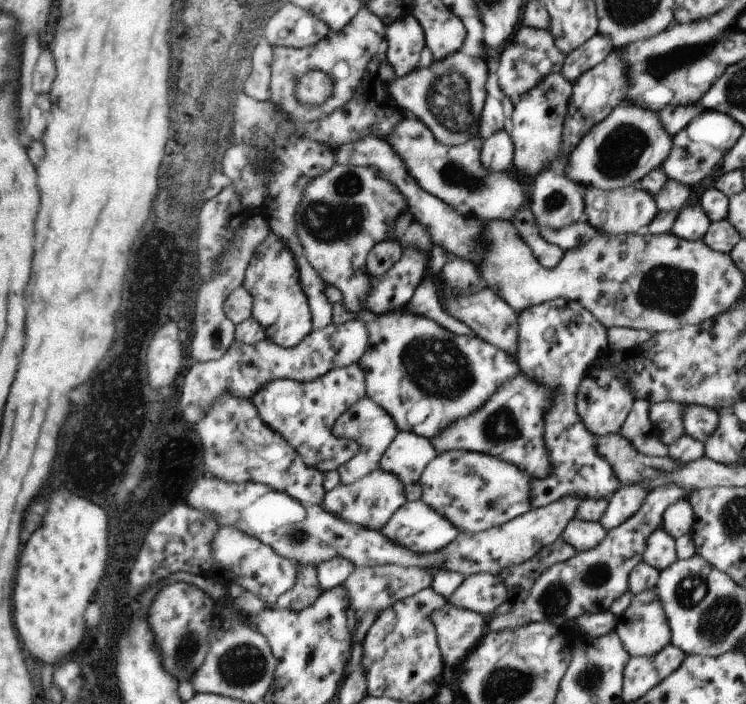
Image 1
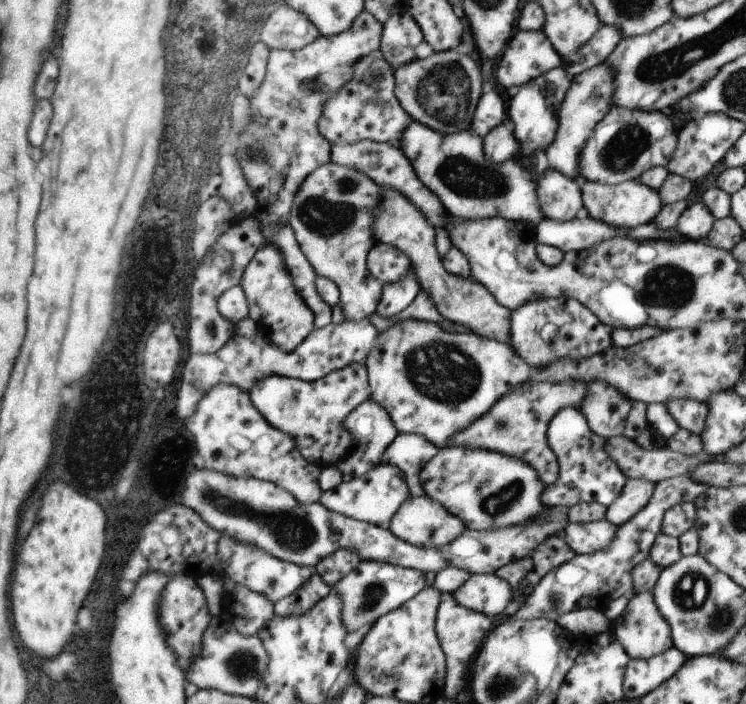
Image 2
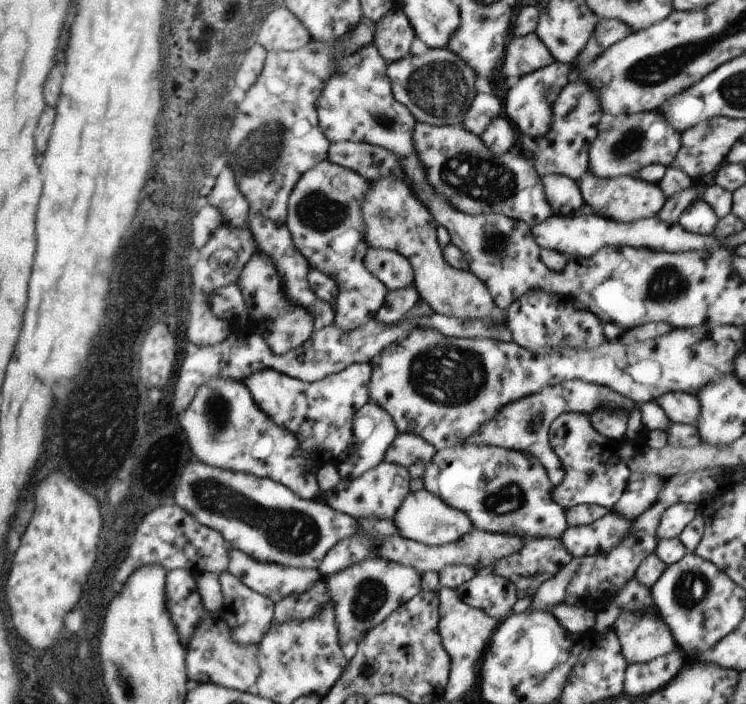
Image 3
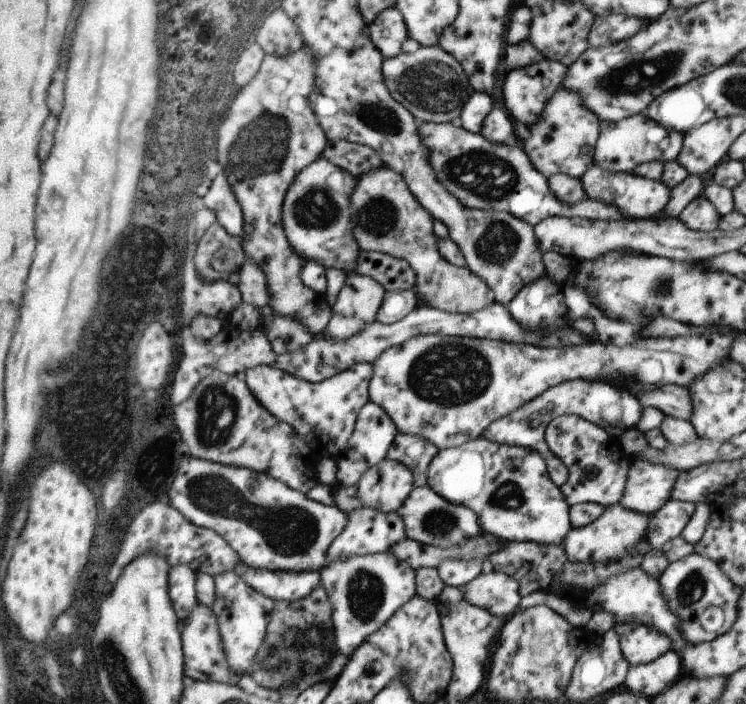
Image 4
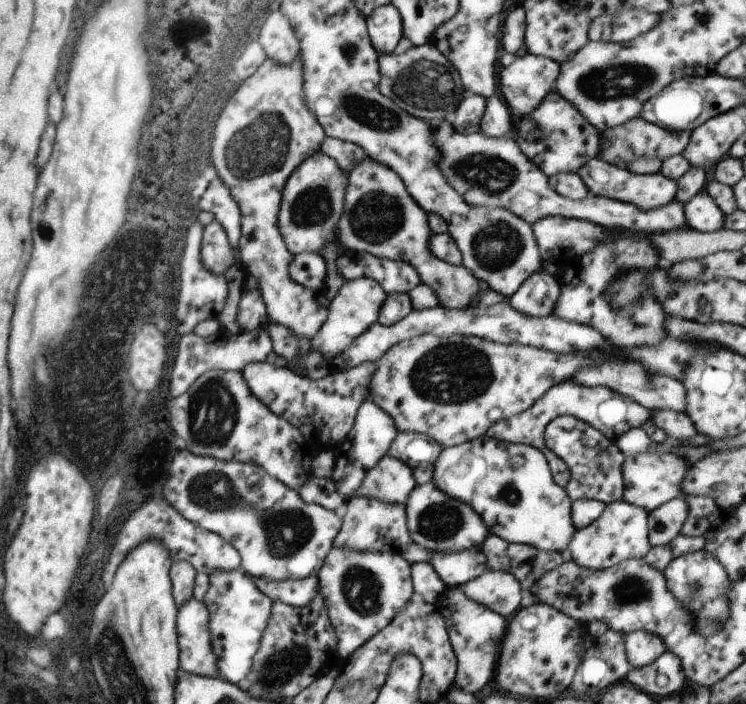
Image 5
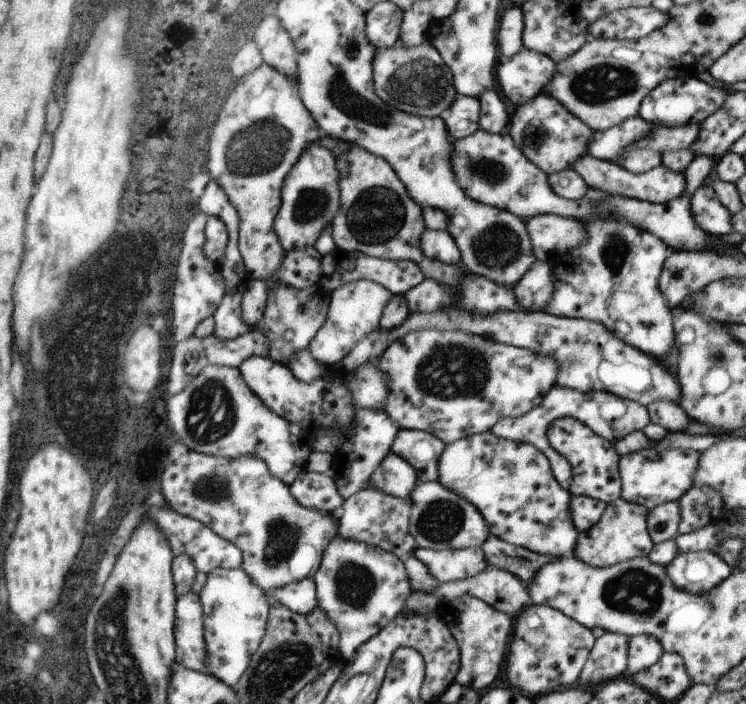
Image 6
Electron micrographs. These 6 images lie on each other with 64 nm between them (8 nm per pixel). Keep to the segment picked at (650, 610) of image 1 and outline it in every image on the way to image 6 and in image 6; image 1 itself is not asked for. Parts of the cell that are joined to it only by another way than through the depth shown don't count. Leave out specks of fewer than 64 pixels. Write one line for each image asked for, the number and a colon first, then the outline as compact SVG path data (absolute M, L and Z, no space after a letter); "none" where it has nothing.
2: M651 592L633 594L629 598L627 606L623 608L623 612L611 622L611 632L615 634L617 642L621 642L623 650L629 654L631 660L649 660L653 656L659 656L659 654L667 652L669 648L673 648L669 622L663 620Z
3: M621 612L611 630L619 636L623 656L629 664L647 664L677 648L667 624L655 616Z
4: M613 626L613 630L619 632L623 656L629 660L631 666L649 664L671 650L671 640L665 634L659 634L657 630L645 626Z
5: M631 632L629 636L623 634L625 638L625 650L629 656L629 668L639 670L649 664L653 664L659 656L665 654L665 644L661 638L645 632Z
6: M633 636L631 648L629 648L629 676L633 678L637 672L645 672L647 668L653 668L657 660L665 656L665 648L657 638L653 636Z

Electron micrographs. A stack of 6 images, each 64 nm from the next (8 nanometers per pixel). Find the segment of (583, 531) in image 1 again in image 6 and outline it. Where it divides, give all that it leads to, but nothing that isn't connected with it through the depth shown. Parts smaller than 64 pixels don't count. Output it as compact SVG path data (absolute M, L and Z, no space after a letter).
M621 498L605 508L605 514L601 516L601 522L591 530L577 536L577 552L575 558L581 558L581 562L591 566L611 566L621 564L633 558L649 558L649 552L653 552L653 540L649 538L649 528L645 522L645 506L635 506L629 502L623 502Z

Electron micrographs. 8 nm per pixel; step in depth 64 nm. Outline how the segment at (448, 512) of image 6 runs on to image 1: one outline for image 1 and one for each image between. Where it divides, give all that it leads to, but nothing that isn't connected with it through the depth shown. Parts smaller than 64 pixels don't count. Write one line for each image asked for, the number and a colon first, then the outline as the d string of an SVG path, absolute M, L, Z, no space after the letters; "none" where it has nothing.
1: M421 498L417 502L405 502L395 514L393 518L385 524L385 528L381 528L379 532L383 532L387 538L391 538L393 542L415 550L417 554L431 554L441 550L443 546L447 546L449 542L453 542L459 534L459 528L453 526L451 520L447 520L445 516L441 516L437 510L433 510L431 506L427 506Z
2: M423 494L423 496L415 496L415 498L409 496L403 502L403 506L393 516L389 530L397 538L401 538L409 544L415 544L415 546L421 546L421 548L441 548L441 546L447 546L453 540L457 540L457 536L461 536L467 530L467 524L465 524L463 518L447 512L447 508L443 508L441 502L435 502L433 498Z
3: M411 490L409 496L405 498L405 502L401 504L401 508L397 510L397 514L393 516L393 520L399 528L401 538L413 540L419 544L427 544L427 546L447 546L475 530L469 514L453 510L449 504L445 504L439 496L431 494L429 490L419 490L419 492Z
4: M423 486L423 488L413 488L413 492L409 494L409 498L405 500L405 504L397 510L397 514L401 514L403 524L405 524L405 532L409 540L421 542L425 546L435 546L435 548L457 548L463 546L465 542L477 538L483 534L477 514L467 508L467 506L457 506L451 504L449 500L441 498L431 486Z
5: M433 482L427 484L415 484L413 494L409 496L409 504L405 504L407 510L407 528L411 542L421 546L427 552L463 552L481 548L483 540L489 536L483 520L479 518L477 510L473 506L467 506L459 502L457 498L447 496L439 486Z

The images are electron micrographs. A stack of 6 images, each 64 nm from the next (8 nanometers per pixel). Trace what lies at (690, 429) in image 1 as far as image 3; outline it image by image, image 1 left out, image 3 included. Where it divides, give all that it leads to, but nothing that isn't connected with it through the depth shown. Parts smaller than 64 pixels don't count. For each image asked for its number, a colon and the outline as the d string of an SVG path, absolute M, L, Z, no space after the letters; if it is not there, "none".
2: M667 400L665 408L675 418L679 430L689 430L697 436L703 432L705 418L709 416L707 404L695 400Z
3: M665 392L665 396L659 396L653 402L661 406L671 424L687 424L695 428L695 422L701 412L701 406L695 396L683 392Z

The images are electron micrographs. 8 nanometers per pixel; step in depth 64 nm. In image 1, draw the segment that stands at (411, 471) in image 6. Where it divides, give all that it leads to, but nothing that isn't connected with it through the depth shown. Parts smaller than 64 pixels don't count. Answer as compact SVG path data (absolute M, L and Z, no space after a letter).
M373 470L367 476L363 476L361 480L353 482L353 484L339 484L333 490L325 492L325 498L321 502L321 506L325 510L329 510L331 514L353 522L357 526L369 528L369 530L381 530L385 528L385 524L393 518L393 514L407 502L407 494L405 494L405 484L397 478L397 474L385 472L385 470Z

